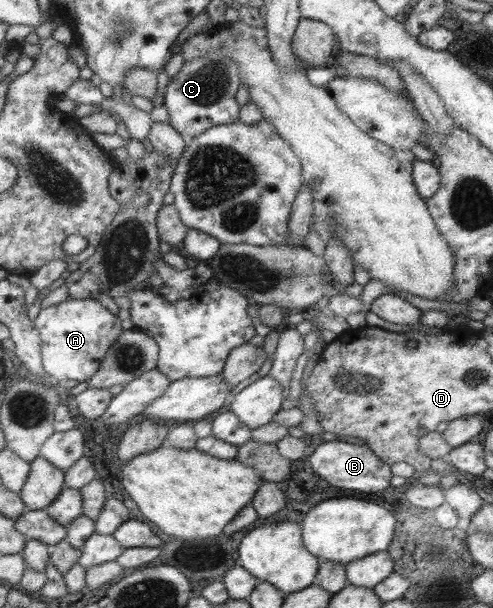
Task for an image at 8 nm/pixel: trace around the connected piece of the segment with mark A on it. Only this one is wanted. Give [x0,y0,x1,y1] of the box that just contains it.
[33,299,121,382]

